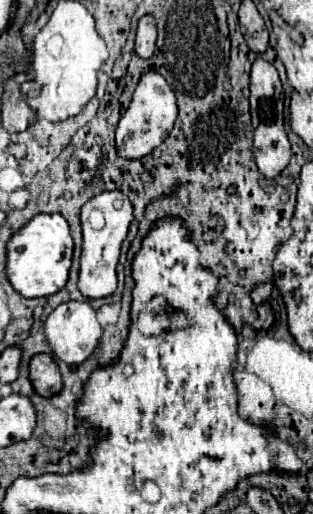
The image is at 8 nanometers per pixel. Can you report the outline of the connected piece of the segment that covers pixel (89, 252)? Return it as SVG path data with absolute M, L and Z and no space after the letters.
M120 190L102 192L102 194L94 196L92 200L88 200L81 208L83 243L78 290L82 292L84 298L106 298L106 296L114 294L114 290L118 286L116 266L118 266L118 258L120 258L120 248L128 236L132 220L134 220L134 206L132 206L130 198L124 196Z

